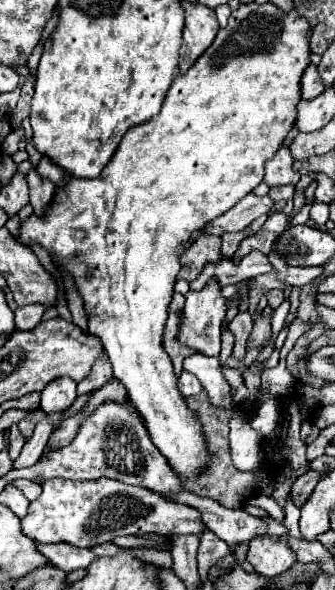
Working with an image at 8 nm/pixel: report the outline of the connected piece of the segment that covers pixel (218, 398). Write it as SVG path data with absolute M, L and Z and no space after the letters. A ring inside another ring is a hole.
M202 353L190 355L188 359L184 359L184 369L200 379L202 387L208 391L208 397L214 405L226 409L234 407L234 401L230 397L230 385L220 371L218 357L206 357Z

